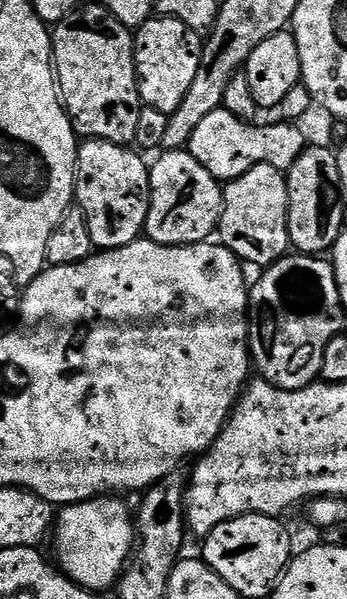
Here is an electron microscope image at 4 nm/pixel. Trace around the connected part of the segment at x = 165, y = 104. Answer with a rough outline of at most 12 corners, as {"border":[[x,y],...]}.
{"border":[[153,16],[134,34],[141,103],[174,113],[203,51],[182,20]]}

